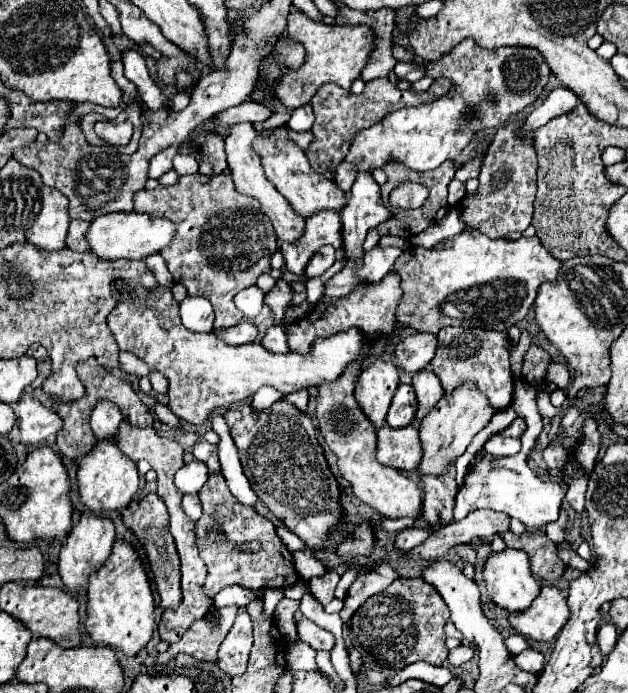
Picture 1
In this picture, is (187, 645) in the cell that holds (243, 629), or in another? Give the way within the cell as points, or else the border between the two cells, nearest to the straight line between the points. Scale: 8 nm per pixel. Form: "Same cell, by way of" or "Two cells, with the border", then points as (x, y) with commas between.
Two cells, with the border (217, 662), (217, 652), (237, 619), (239, 606)

